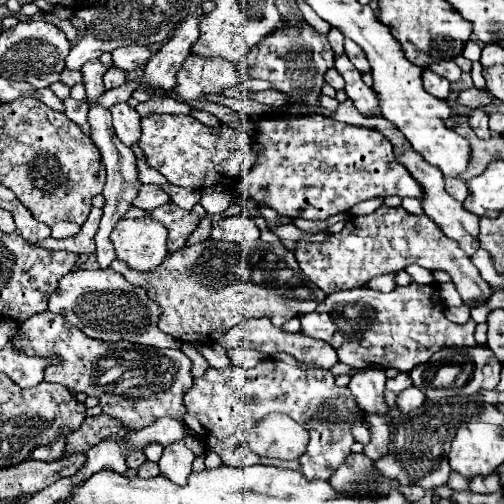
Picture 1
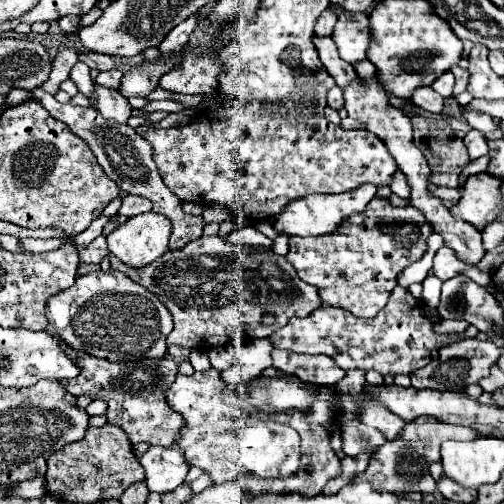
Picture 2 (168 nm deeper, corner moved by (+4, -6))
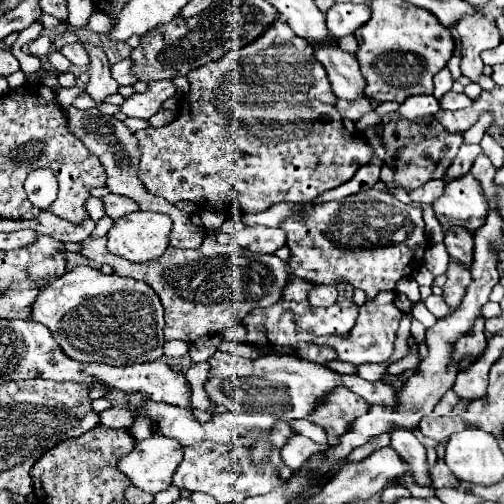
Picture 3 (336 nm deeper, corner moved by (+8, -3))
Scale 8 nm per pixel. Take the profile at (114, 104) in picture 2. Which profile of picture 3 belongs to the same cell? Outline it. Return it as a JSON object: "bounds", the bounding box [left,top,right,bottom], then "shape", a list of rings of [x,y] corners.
{"bounds":[84,43,118,103],"shape":[[[84,43],[84,49],[88,51],[88,57],[90,57],[90,65],[88,65],[90,81],[86,85],[86,93],[96,103],[102,103],[108,95],[118,91],[118,83],[110,75],[110,63],[108,63],[104,49],[92,43]]]}

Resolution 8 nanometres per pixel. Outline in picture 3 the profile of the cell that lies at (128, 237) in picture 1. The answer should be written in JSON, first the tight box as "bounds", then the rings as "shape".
{"bounds":[108,211,172,263],"shape":[[[136,211],[116,219],[108,231],[108,251],[140,263],[160,257],[168,247],[172,219],[164,213]]]}

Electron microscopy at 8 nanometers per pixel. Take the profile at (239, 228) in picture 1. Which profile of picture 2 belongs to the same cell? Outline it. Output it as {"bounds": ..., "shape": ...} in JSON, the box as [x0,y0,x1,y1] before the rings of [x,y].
{"bounds":[228,226,272,246],"shape":[[[242,226],[242,228],[234,228],[228,234],[228,242],[232,244],[248,244],[248,246],[272,246],[272,240],[266,238],[262,232],[258,232],[254,226]]]}

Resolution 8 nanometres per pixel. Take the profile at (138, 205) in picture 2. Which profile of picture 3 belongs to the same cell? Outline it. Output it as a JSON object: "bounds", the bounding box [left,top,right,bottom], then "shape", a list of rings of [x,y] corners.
{"bounds":[102,193,138,219],"shape":[[[114,193],[102,197],[102,203],[104,203],[104,211],[110,219],[120,219],[132,211],[138,211],[138,207],[132,199],[122,197],[122,195],[114,195]]]}

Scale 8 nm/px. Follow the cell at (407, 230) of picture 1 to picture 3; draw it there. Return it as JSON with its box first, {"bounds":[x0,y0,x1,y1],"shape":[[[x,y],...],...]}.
{"bounds":[282,189,428,299],"shape":[[[376,189],[342,201],[304,205],[300,219],[286,219],[282,227],[292,251],[288,265],[298,277],[316,285],[346,279],[354,289],[366,291],[368,299],[380,291],[394,291],[400,279],[410,277],[422,265],[428,245],[422,211]]]}

